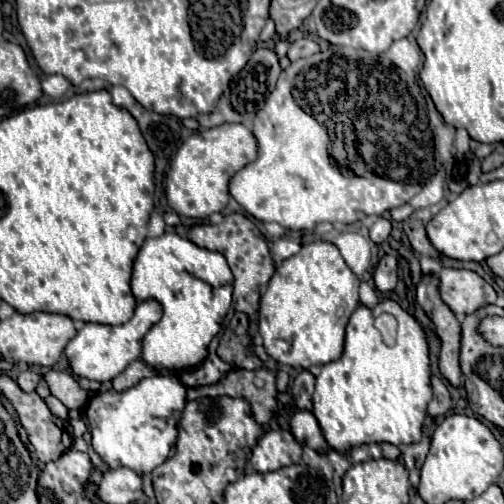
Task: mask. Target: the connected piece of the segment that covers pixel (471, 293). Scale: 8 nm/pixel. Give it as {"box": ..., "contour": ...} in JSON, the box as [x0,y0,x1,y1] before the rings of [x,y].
{"box":[430,268,496,316],"contour":[[[442,268],[442,270],[430,272],[430,274],[434,278],[438,278],[438,292],[440,292],[444,304],[456,316],[470,314],[484,304],[496,302],[494,288],[472,270]]]}

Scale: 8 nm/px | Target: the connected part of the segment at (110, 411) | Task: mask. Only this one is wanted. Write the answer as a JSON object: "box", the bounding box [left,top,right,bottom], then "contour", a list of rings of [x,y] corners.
{"box":[86,376,186,474],"contour":[[[152,376],[136,386],[116,392],[108,390],[96,394],[86,404],[86,416],[92,432],[92,448],[110,466],[128,466],[136,474],[148,474],[160,466],[172,444],[176,442],[180,414],[186,405],[186,386],[172,376]]]}

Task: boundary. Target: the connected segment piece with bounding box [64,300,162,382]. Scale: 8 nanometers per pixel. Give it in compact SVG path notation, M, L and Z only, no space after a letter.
M154 300L138 302L134 316L120 326L104 326L104 324L75 321L76 336L68 342L64 354L72 368L74 376L96 380L96 382L110 382L116 378L130 362L140 358L140 344L148 330L162 318L162 308Z

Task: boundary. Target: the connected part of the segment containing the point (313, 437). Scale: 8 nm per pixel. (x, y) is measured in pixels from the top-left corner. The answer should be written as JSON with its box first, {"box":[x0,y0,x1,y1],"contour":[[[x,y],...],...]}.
{"box":[290,412,326,450],"contour":[[[296,412],[290,420],[290,426],[292,426],[292,434],[300,444],[306,444],[314,450],[324,450],[326,442],[312,412]]]}

